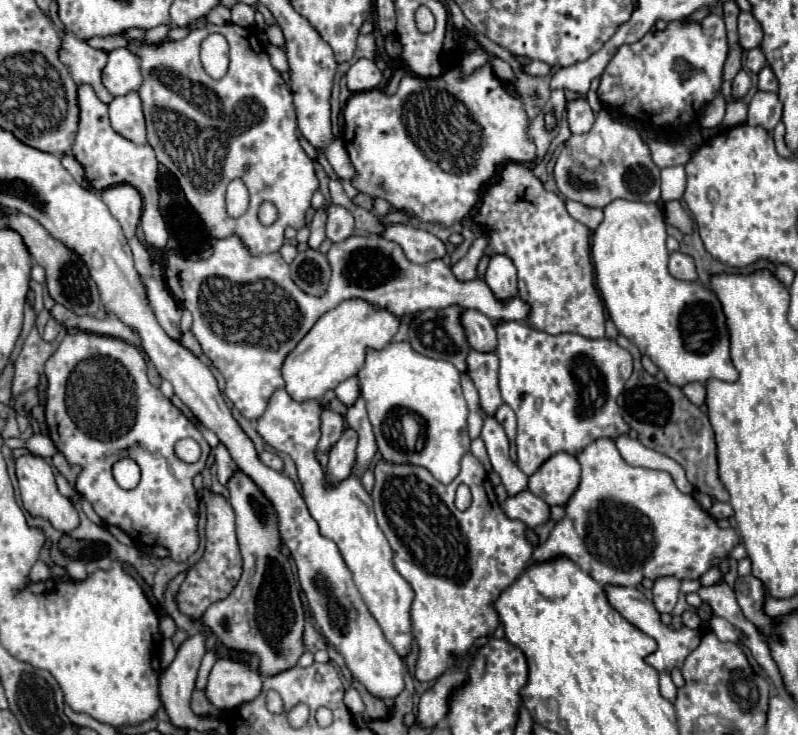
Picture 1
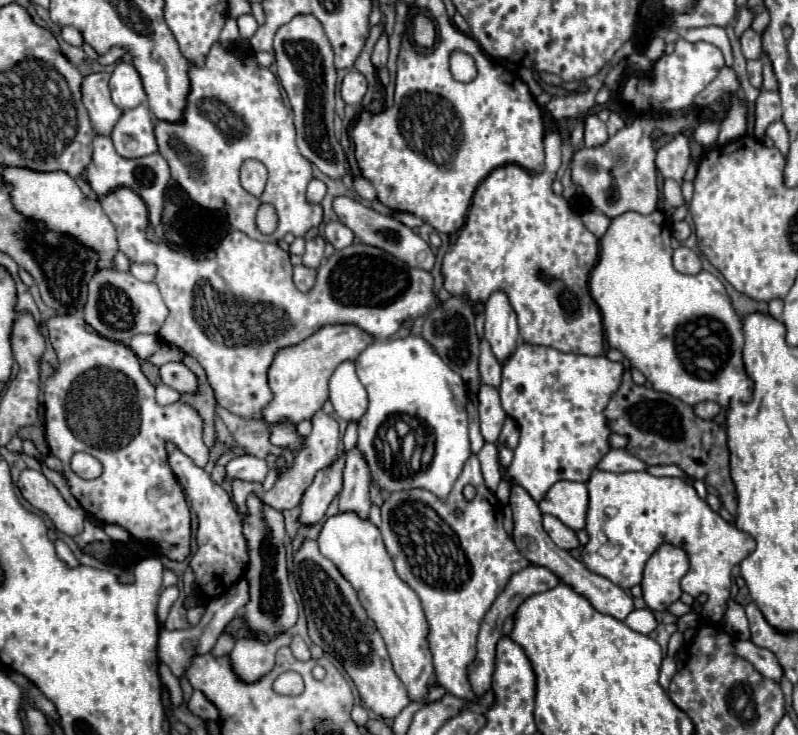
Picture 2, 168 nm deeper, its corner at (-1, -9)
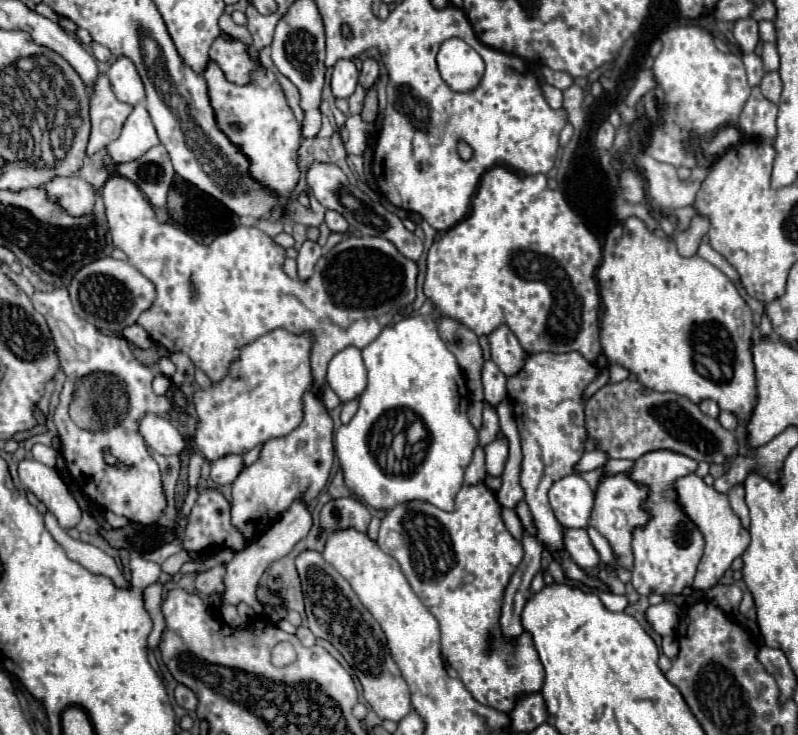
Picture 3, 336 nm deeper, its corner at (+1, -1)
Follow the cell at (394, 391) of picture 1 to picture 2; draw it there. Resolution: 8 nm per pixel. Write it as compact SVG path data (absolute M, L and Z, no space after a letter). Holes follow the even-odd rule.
M404 337L394 341L374 341L368 345L358 361L356 373L368 391L368 411L358 421L358 449L364 453L372 479L378 483L382 495L398 489L424 487L438 499L446 499L454 481L462 473L466 459L472 455L468 441L468 417L466 417L466 385L422 337ZM422 419L422 455L430 455L428 461L420 461L414 471L400 473L400 461L396 461L398 445L388 439L396 421Z

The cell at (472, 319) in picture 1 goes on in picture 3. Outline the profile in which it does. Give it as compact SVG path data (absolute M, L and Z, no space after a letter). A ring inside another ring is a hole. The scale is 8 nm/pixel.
M486 361L482 369L482 383L484 383L484 401L496 407L506 397L506 377L496 367L494 361Z

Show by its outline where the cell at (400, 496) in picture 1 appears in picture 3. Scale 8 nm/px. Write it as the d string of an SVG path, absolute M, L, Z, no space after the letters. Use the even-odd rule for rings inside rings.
M484 483L464 485L456 495L456 511L452 513L446 513L424 501L412 501L394 507L382 519L378 547L398 561L414 593L440 623L442 655L448 665L458 671L460 679L476 701L480 701L482 705L488 703L488 707L496 711L510 713L518 697L526 697L542 689L544 667L540 663L538 651L534 649L530 633L524 631L514 641L508 641L500 631L504 589L520 559L524 557L524 549L522 543L514 539L504 527L504 521L500 517L500 505L492 489L488 489Z

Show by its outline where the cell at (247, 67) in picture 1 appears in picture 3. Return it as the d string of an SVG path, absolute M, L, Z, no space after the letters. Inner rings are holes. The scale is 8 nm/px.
M208 63L202 75L208 83L218 127L230 137L232 143L236 143L246 153L246 157L250 159L252 177L262 185L274 189L276 195L280 197L280 207L282 207L286 195L296 187L300 177L294 157L302 133L300 133L300 123L296 121L292 109L288 107L288 101L274 73L268 69L258 69L252 73L252 83L236 85L224 77L224 73L216 63Z

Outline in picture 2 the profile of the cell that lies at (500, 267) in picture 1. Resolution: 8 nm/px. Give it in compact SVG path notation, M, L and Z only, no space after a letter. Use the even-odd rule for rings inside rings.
M492 293L484 305L486 313L486 339L492 353L504 363L518 345L518 323L512 305L508 305L506 293Z

